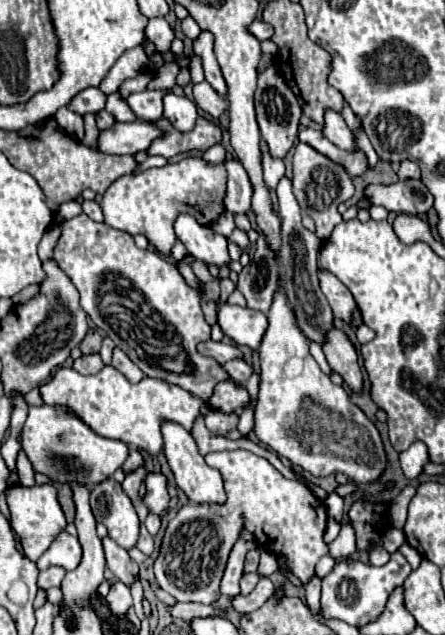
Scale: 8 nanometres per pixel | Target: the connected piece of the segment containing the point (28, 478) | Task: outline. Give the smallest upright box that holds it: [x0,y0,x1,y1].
[16,452,36,486]

